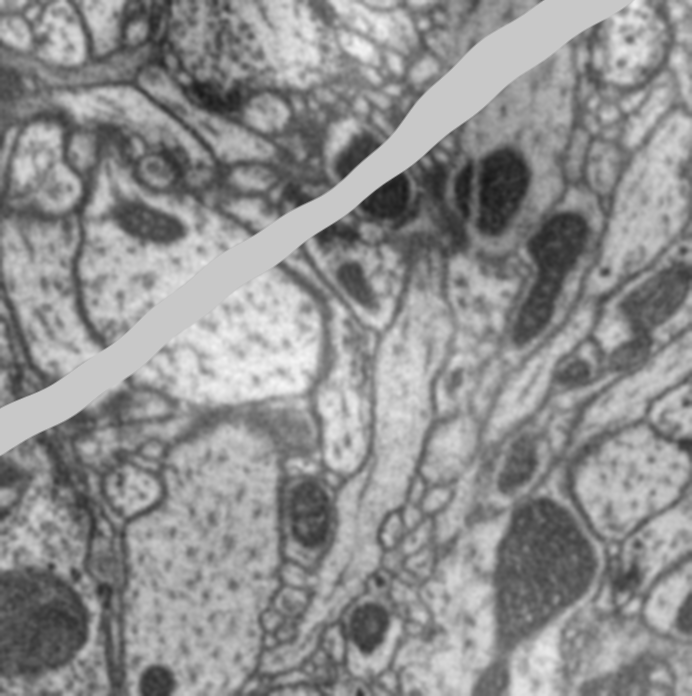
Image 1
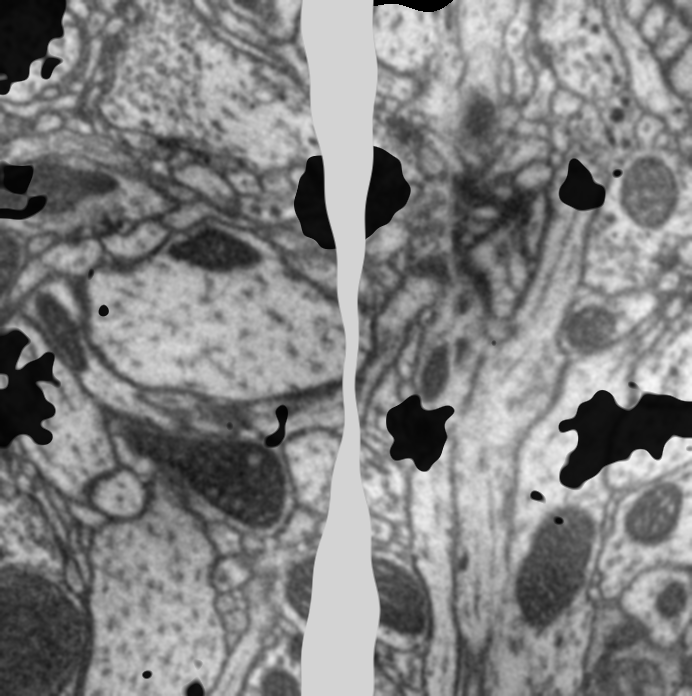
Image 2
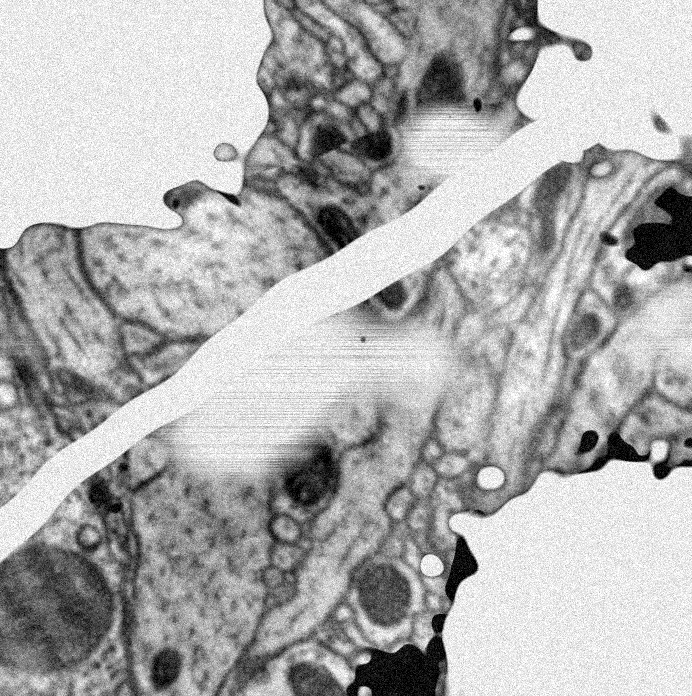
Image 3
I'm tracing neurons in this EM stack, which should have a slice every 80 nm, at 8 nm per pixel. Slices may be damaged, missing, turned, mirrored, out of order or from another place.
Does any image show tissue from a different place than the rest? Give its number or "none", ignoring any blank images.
none

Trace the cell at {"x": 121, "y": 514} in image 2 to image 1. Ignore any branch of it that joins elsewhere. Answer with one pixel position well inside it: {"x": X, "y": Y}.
{"x": 131, "y": 490}

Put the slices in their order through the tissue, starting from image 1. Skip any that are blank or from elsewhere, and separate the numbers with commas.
1, 3, 2

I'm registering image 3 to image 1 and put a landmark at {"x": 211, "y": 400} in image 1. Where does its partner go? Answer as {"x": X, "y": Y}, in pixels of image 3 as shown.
{"x": 188, "y": 330}

